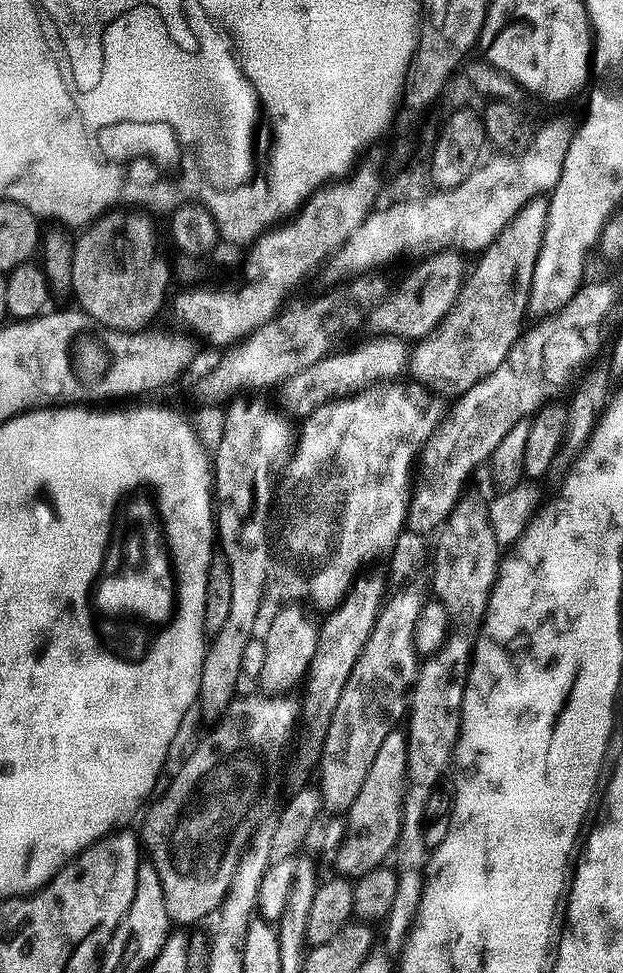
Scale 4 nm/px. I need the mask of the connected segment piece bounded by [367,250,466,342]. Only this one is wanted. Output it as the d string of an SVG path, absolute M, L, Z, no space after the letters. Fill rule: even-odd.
M436 250L431 253L429 260L424 260L396 289L389 291L379 304L372 305L368 316L369 333L377 336L398 336L403 337L405 341L415 342L421 340L423 336L436 328L438 322L455 306L460 299L460 288L466 279L466 267L464 260L459 256L461 253L456 250Z

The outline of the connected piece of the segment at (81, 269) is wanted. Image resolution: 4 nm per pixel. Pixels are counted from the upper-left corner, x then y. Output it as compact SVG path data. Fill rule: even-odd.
M109 210L99 218L92 221L83 229L84 232L75 241L73 254L72 254L72 287L71 289L76 292L76 298L80 302L79 307L83 309L87 315L96 320L100 324L104 324L107 328L119 330L122 332L138 332L149 327L148 324L160 312L160 307L164 304L164 295L168 292L168 260L160 253L160 244L156 241L156 224L152 220L151 215L145 214L140 210Z

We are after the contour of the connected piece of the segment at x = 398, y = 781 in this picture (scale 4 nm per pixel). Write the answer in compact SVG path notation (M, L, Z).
M394 730L382 738L382 746L378 746L378 754L374 754L374 762L370 766L370 774L366 774L366 782L362 782L362 790L358 790L358 798L348 807L346 813L346 831L344 839L334 849L336 868L341 877L359 878L370 870L381 867L384 860L392 852L392 847L402 840L404 822L404 798L408 783L408 737L403 731Z

